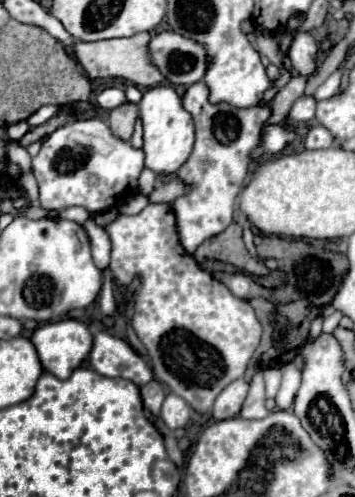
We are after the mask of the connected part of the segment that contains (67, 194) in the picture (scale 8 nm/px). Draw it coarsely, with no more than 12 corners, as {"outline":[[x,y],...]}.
{"outline":[[101,119],[47,135],[43,209],[97,215],[137,193],[143,151]]}

